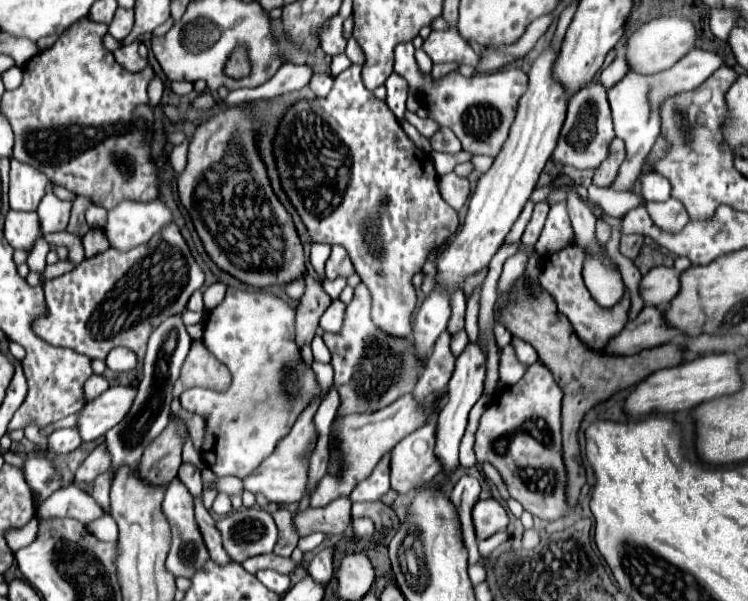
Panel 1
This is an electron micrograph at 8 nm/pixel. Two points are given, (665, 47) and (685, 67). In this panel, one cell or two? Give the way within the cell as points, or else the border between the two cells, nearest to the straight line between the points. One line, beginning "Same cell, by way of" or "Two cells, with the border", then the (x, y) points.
Two cells, with the border (630, 70), (644, 76), (656, 75), (675, 66), (675, 63), (681, 57), (684, 57), (696, 46)

